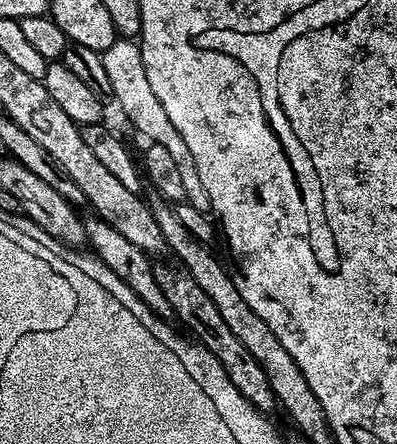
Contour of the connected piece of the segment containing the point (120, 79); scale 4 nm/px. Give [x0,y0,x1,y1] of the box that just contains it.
[101,39,210,214]

